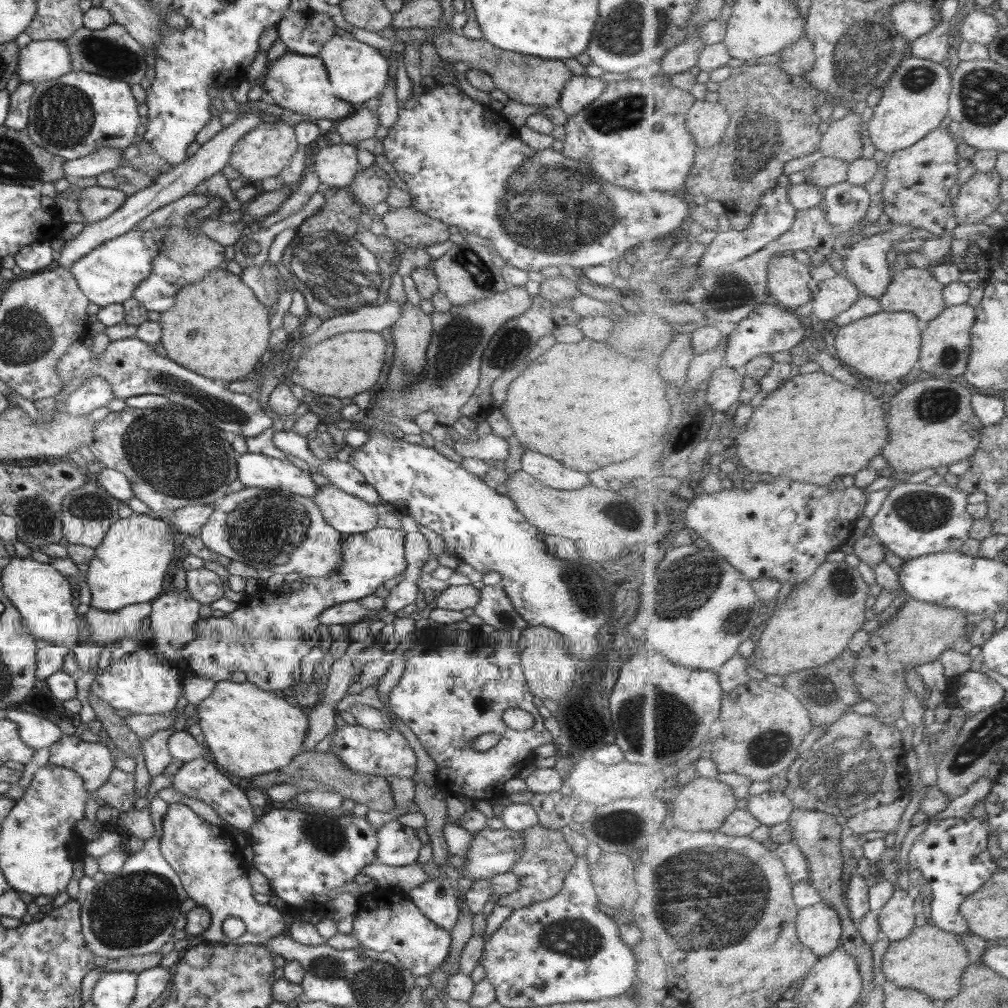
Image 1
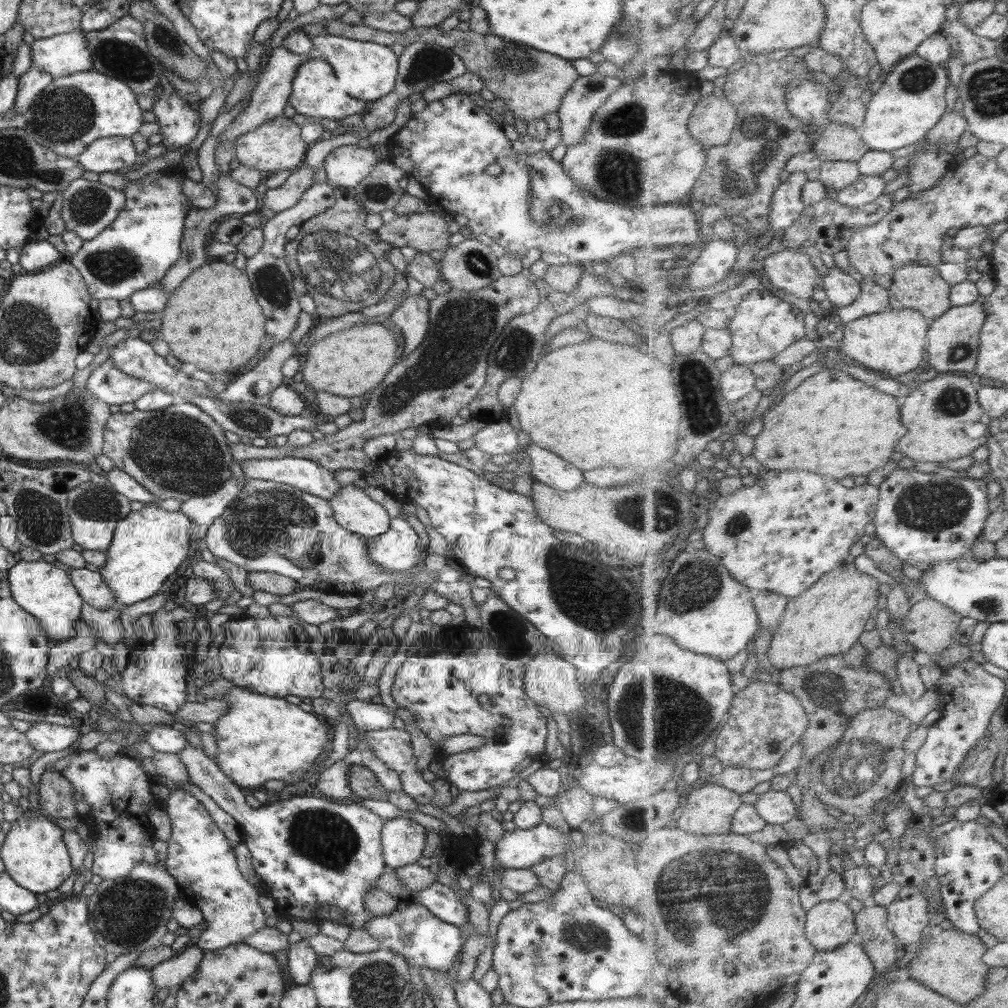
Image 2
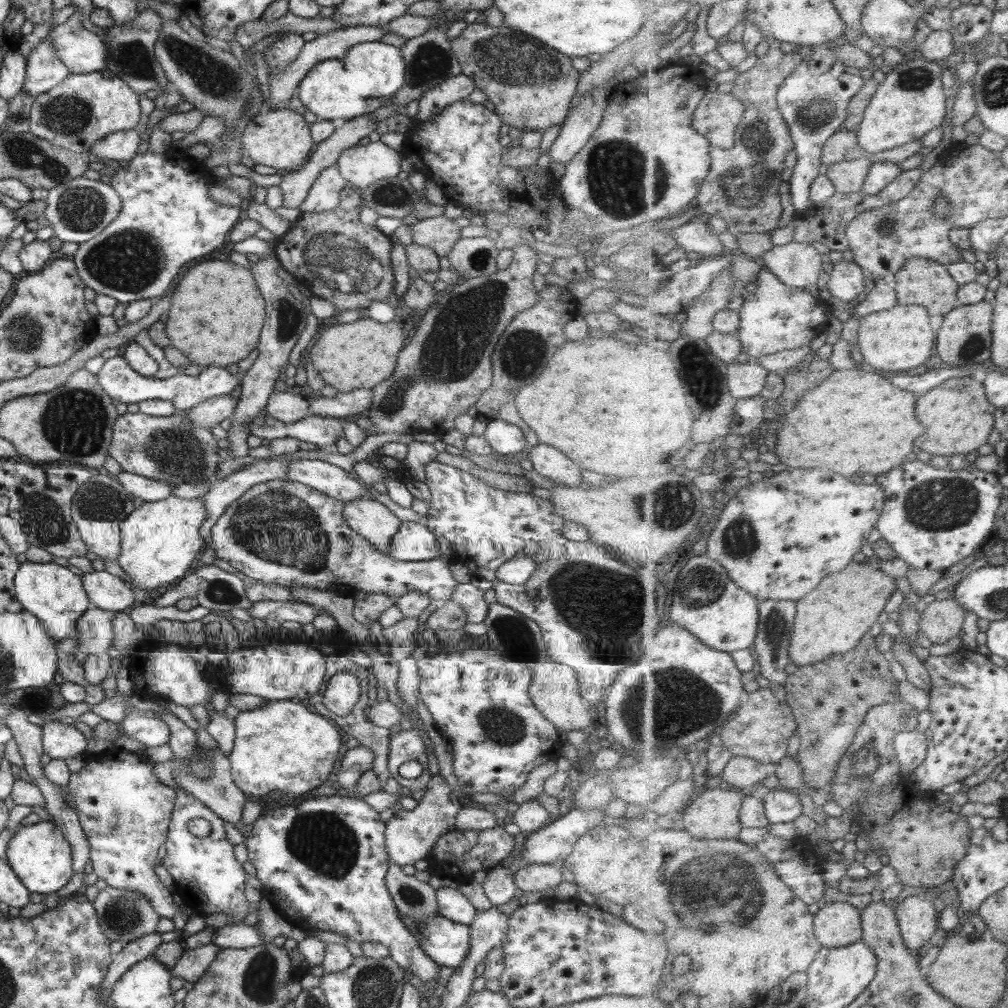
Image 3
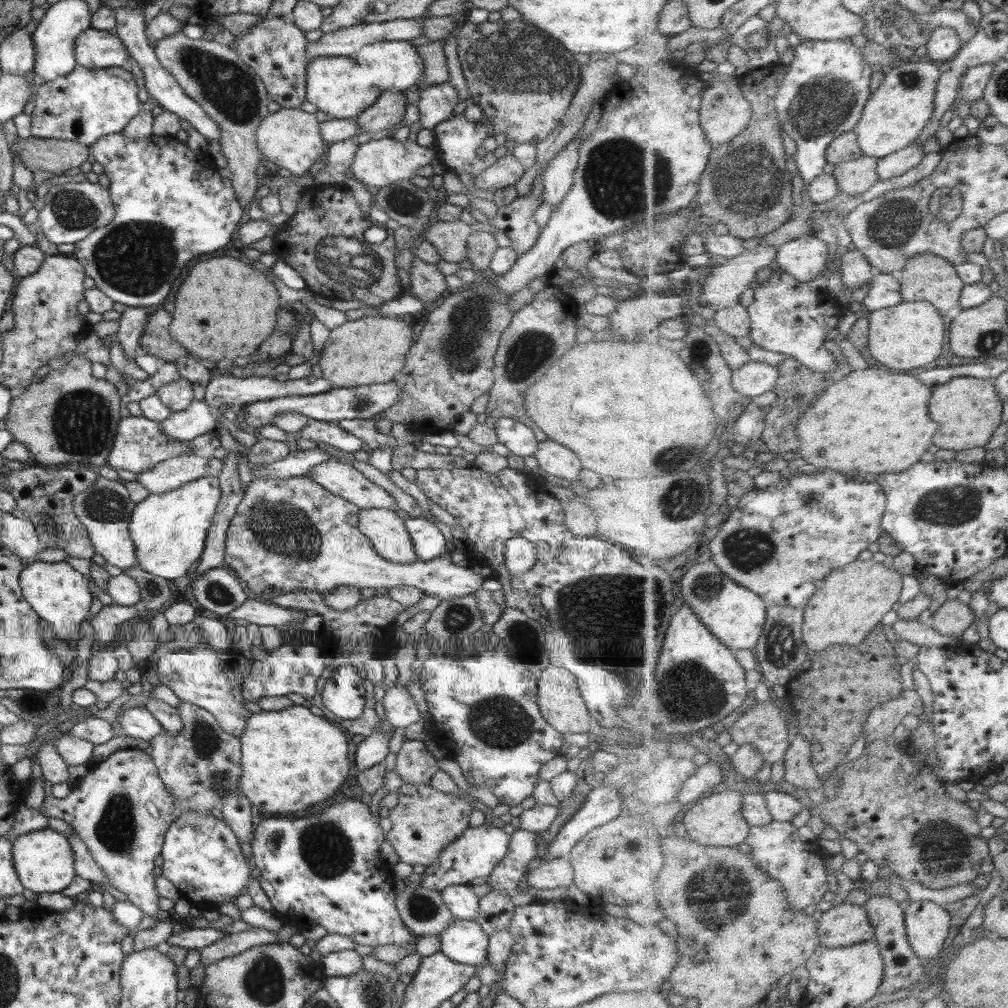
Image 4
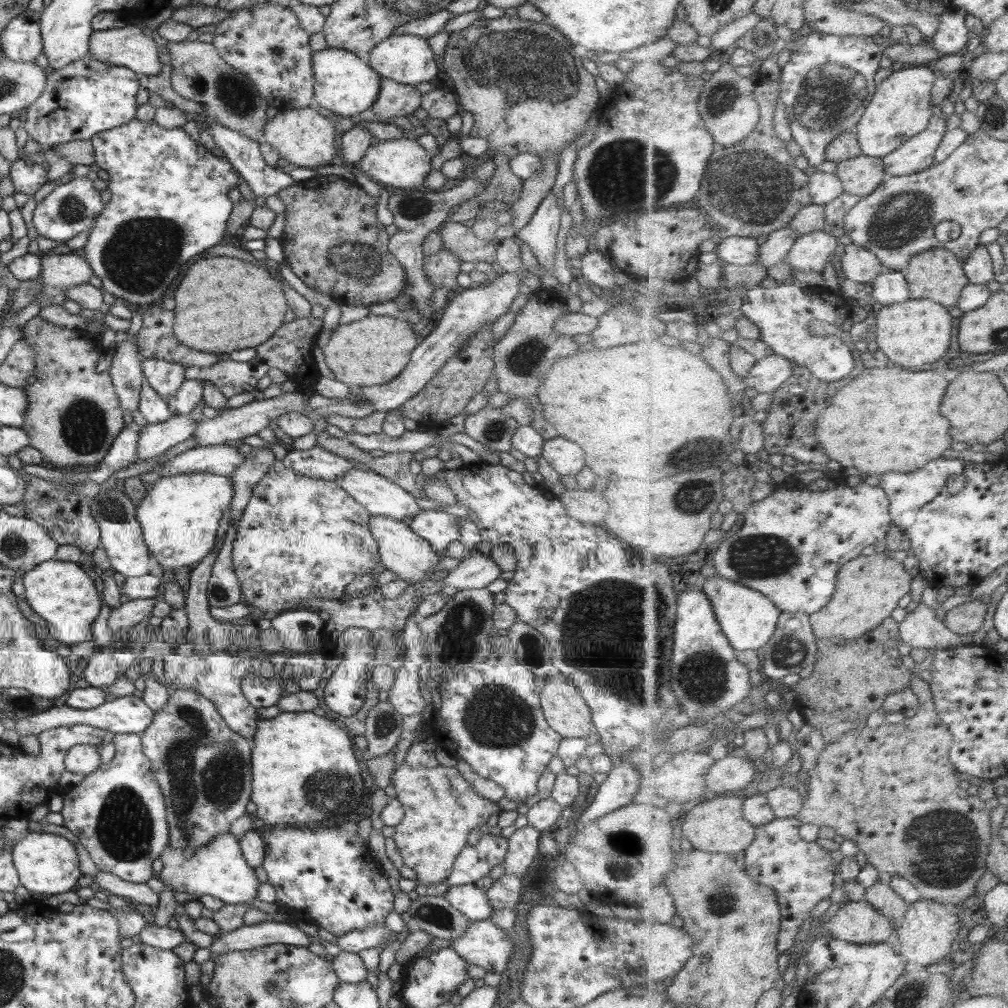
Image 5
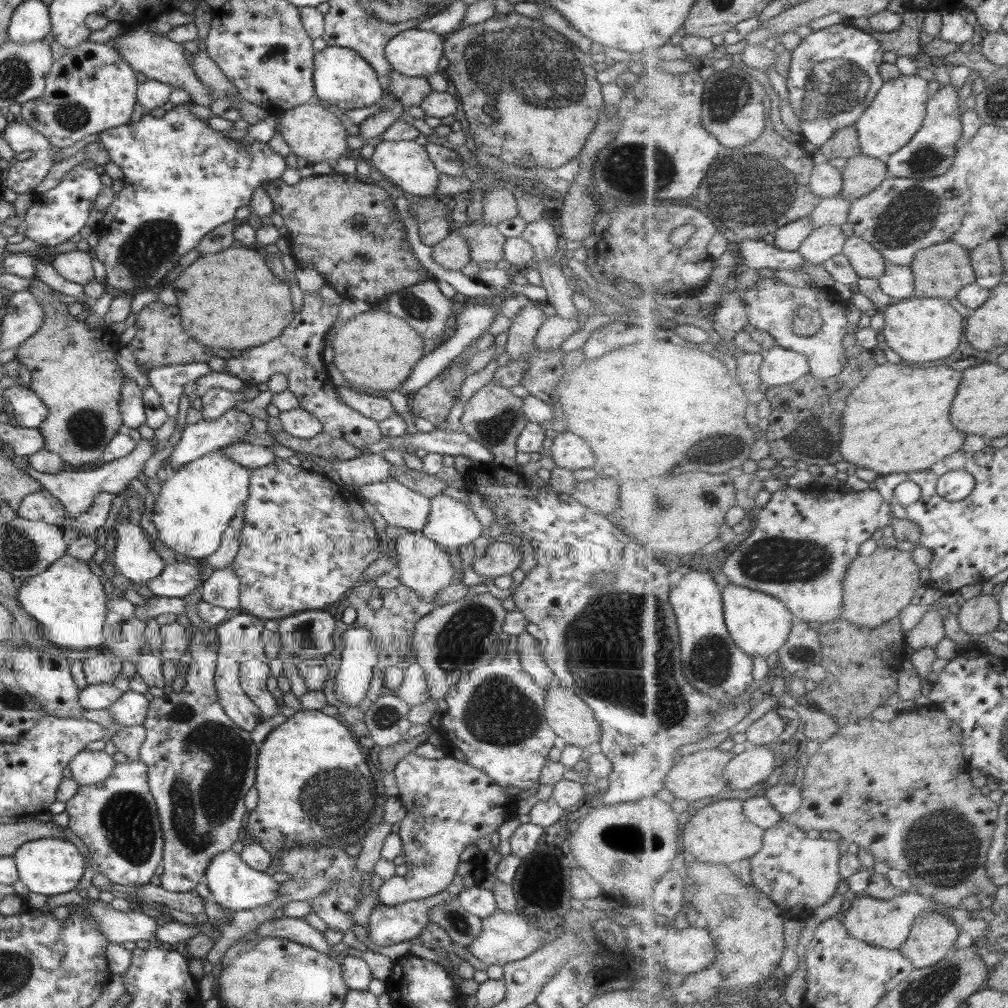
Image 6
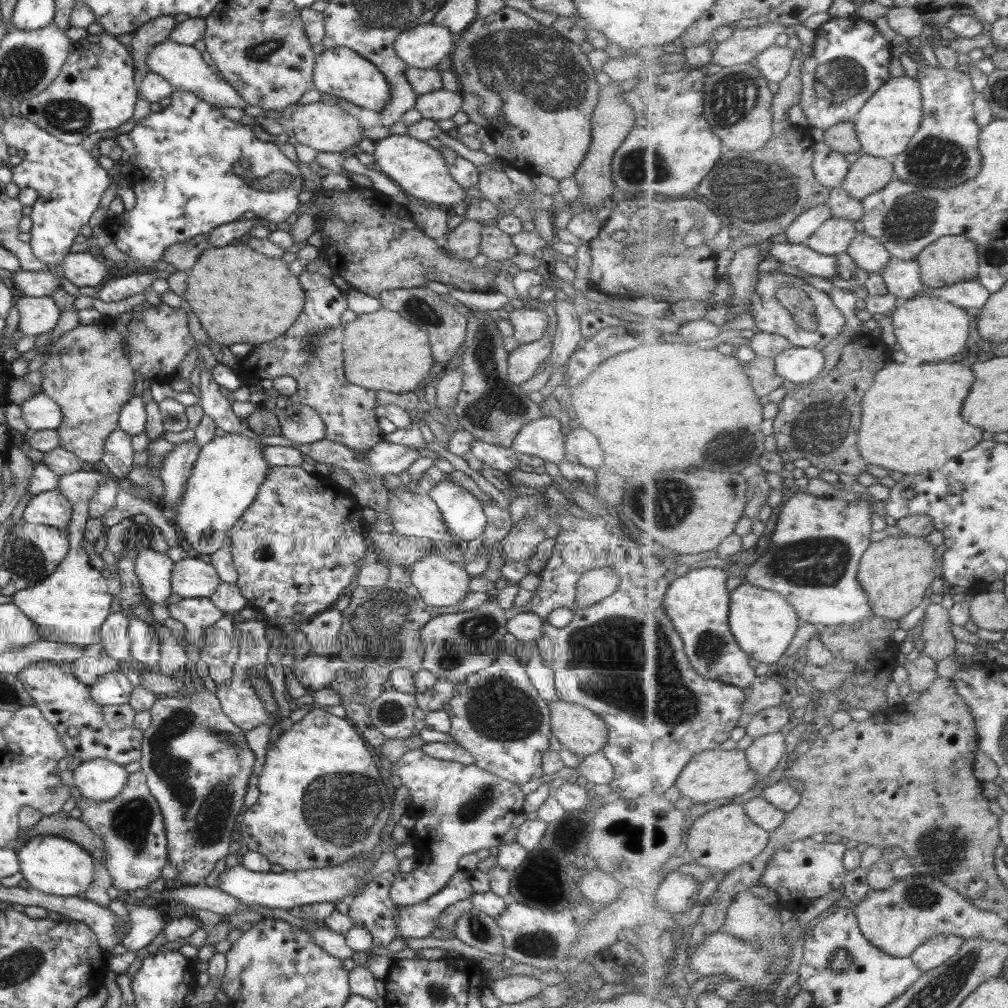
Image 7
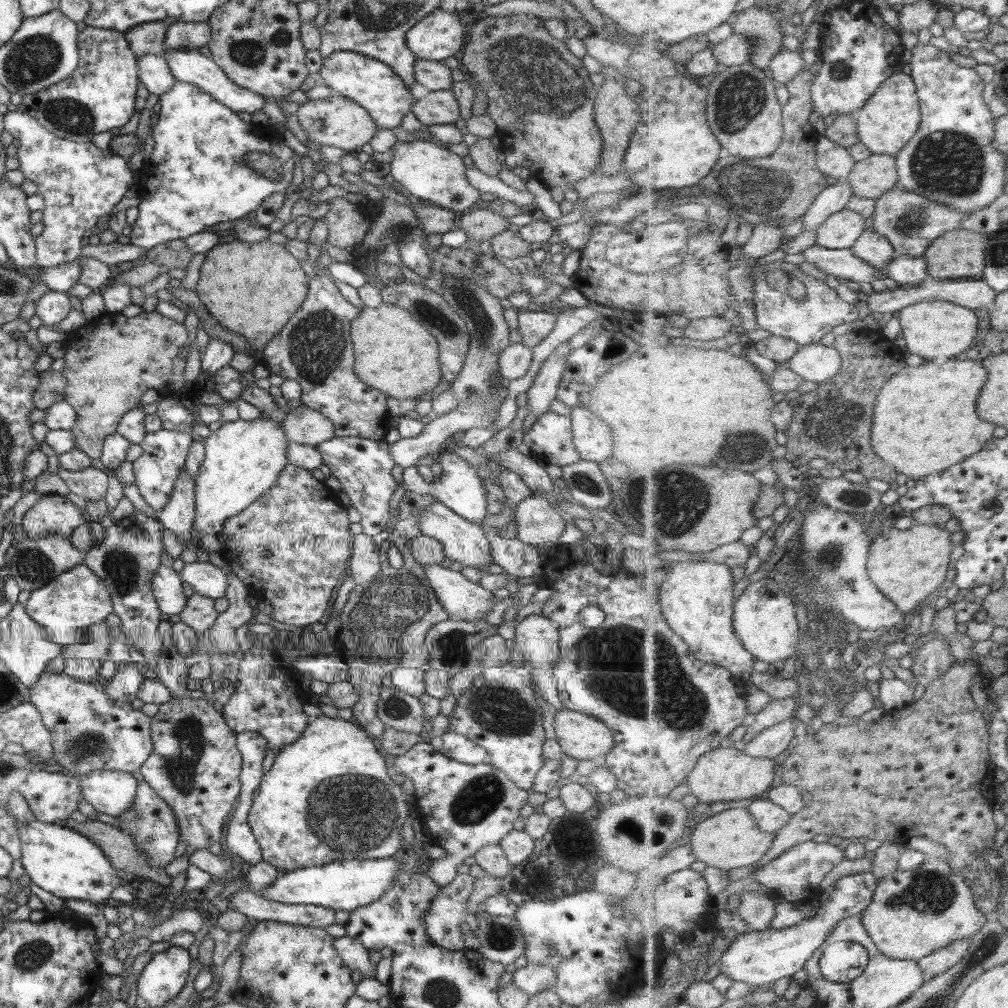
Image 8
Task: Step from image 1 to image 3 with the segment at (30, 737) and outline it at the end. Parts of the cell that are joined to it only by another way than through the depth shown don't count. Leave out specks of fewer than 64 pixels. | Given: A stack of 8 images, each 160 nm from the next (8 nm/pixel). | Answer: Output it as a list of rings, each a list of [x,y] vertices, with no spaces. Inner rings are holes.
[[[47,721],[40,726],[42,749],[51,758],[73,758],[84,752],[86,740],[73,725]]]

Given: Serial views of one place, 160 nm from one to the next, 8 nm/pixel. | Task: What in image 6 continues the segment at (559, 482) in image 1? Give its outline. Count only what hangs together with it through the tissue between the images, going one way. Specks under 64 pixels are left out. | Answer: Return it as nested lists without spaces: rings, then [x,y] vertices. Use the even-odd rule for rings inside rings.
[[[567,430],[557,432],[546,446],[549,449],[549,457],[557,468],[573,471],[591,469],[593,466],[593,454],[587,444]]]

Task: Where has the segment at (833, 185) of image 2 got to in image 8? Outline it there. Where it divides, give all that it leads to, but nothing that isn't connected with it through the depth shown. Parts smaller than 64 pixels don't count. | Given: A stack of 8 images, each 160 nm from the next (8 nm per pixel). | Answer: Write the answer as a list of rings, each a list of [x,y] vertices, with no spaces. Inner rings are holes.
[[[873,154],[867,160],[855,163],[846,181],[853,187],[854,194],[863,198],[878,199],[888,190],[899,187],[897,158],[889,154]]]

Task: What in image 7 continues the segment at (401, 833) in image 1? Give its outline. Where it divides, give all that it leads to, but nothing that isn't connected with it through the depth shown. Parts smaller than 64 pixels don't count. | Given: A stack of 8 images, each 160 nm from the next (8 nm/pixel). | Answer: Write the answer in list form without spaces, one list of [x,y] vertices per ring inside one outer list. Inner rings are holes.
[[[416,748],[402,754],[397,762],[392,763],[389,771],[398,776],[401,785],[409,791],[411,800],[405,814],[416,821],[412,828],[411,842],[415,848],[413,856],[418,868],[408,874],[405,872],[394,874],[388,897],[397,907],[423,902],[432,894],[438,893],[459,870],[457,867],[459,858],[477,850],[499,846],[513,818],[522,812],[524,795],[518,786],[481,770],[473,763],[464,765],[460,762],[437,760]]]

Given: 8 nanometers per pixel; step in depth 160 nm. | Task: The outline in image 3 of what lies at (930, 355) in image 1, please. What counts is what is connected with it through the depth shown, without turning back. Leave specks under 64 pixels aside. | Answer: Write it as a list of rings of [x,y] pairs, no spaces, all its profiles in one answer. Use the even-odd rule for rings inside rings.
[[[992,302],[962,305],[944,316],[937,338],[936,350],[944,365],[954,367],[974,367],[984,365],[993,356],[993,318]]]

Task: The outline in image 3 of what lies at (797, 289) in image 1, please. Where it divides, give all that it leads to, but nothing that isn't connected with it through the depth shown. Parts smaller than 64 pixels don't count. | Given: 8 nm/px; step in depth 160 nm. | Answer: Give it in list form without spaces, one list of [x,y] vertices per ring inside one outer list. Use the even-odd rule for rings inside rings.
[[[795,242],[773,247],[767,254],[761,258],[763,266],[766,266],[774,272],[781,282],[796,286],[797,288],[805,288],[809,284],[815,284],[819,280],[819,274],[823,270],[823,262],[827,259],[821,257],[821,253],[817,251],[814,244]]]

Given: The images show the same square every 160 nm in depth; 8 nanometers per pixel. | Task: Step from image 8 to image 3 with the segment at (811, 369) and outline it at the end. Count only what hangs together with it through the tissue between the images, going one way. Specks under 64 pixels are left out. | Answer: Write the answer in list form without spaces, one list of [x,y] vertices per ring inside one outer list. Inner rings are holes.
[[[755,361],[733,362],[728,365],[728,386],[731,394],[738,399],[760,395],[771,372]]]

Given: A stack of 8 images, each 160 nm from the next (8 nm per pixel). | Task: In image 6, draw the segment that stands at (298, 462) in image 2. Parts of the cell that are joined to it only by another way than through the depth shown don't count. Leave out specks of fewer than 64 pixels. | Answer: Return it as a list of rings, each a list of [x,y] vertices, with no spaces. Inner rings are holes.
[[[396,479],[364,484],[356,493],[367,500],[389,526],[413,532],[420,531],[426,523],[430,499]]]

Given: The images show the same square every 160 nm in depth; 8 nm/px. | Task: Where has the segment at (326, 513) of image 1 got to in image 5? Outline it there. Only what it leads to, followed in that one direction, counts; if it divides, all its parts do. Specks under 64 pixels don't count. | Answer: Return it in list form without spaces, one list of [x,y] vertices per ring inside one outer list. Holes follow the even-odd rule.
[[[370,516],[368,518],[368,531],[374,538],[381,564],[385,570],[391,570],[399,579],[411,585],[418,580],[428,578],[425,572],[435,566],[442,554],[431,550],[428,542],[419,538],[408,526],[400,520],[386,516]]]

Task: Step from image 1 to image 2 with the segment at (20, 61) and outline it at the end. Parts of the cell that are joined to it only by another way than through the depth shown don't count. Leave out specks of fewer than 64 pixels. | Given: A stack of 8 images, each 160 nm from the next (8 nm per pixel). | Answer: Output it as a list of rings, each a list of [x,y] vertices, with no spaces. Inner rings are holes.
[[[81,30],[35,39],[29,48],[30,64],[55,79],[91,69]]]

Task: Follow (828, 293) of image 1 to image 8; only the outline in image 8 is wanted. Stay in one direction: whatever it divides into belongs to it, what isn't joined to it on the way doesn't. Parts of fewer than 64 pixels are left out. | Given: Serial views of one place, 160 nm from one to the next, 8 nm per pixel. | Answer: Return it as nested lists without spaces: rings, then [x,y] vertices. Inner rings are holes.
[[[873,227],[865,229],[851,249],[859,258],[881,270],[887,270],[887,266],[897,256],[889,239]]]

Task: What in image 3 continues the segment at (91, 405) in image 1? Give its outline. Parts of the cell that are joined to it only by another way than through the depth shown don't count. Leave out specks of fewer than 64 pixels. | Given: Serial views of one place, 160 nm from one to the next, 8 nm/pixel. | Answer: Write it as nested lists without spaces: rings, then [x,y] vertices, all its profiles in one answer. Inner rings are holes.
[[[117,355],[103,362],[96,378],[103,392],[117,403],[137,404],[147,399],[166,400],[174,404],[177,412],[193,408],[205,399],[229,394],[237,385],[241,386],[241,380],[239,381],[237,376],[232,376],[224,368],[215,366],[201,368],[201,373],[197,376],[185,376],[178,372],[175,376],[164,380],[143,377],[131,370],[124,359]]]

